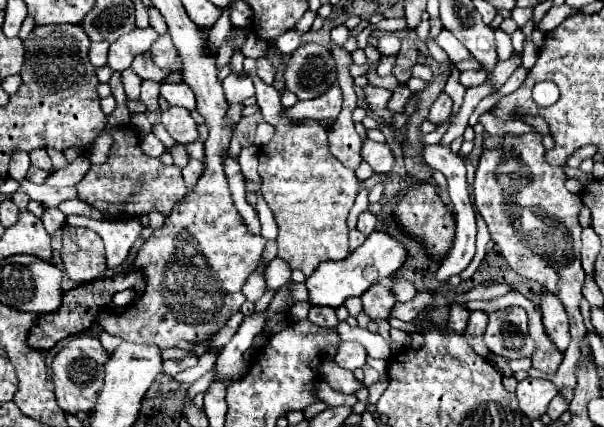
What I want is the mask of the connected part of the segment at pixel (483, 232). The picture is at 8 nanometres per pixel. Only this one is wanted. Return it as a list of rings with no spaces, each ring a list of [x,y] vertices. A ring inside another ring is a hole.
[[[474,204],[473,208],[476,214],[477,224],[476,252],[468,268],[466,268],[466,270],[460,274],[460,277],[463,281],[472,278],[473,274],[476,272],[482,260],[484,259],[488,245],[491,241],[491,234],[486,223],[484,222],[480,213],[476,210],[476,206]]]

